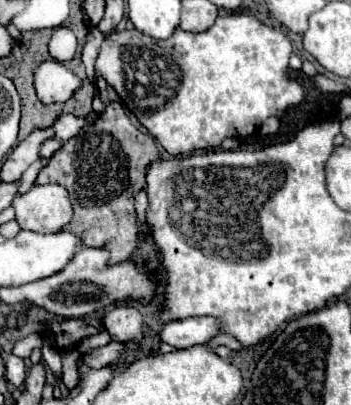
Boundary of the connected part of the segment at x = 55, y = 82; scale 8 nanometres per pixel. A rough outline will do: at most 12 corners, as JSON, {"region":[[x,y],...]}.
{"region":[[55,60],[35,72],[45,104],[69,100],[79,78]]}

